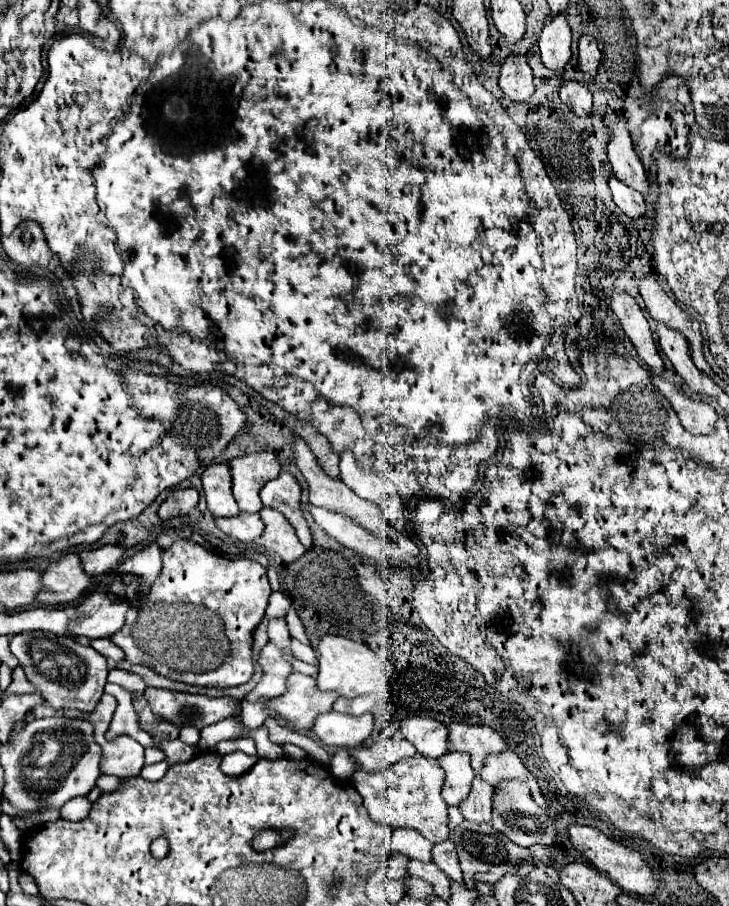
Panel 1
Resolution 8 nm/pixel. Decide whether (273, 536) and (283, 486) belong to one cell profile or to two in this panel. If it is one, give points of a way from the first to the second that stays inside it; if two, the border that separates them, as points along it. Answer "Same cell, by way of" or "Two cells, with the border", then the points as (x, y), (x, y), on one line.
Two cells, with the border (264, 507), (274, 508), (287, 518), (306, 550)

